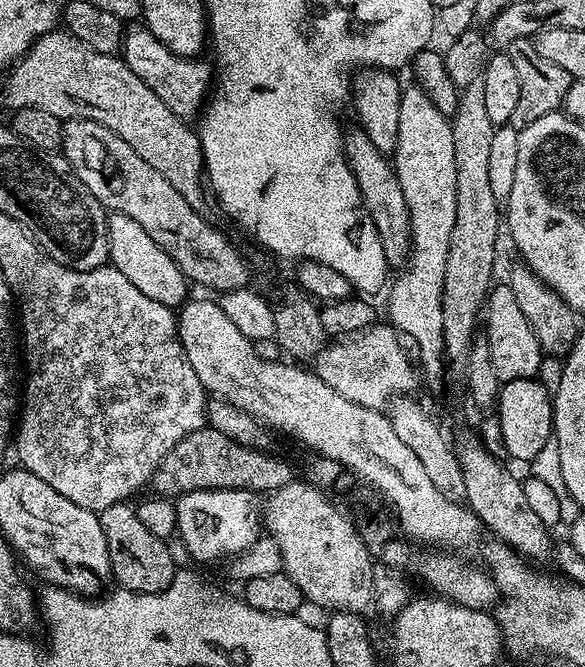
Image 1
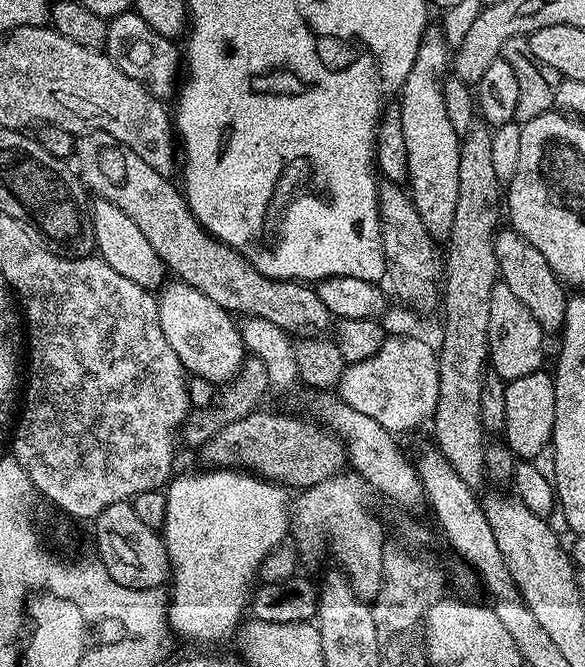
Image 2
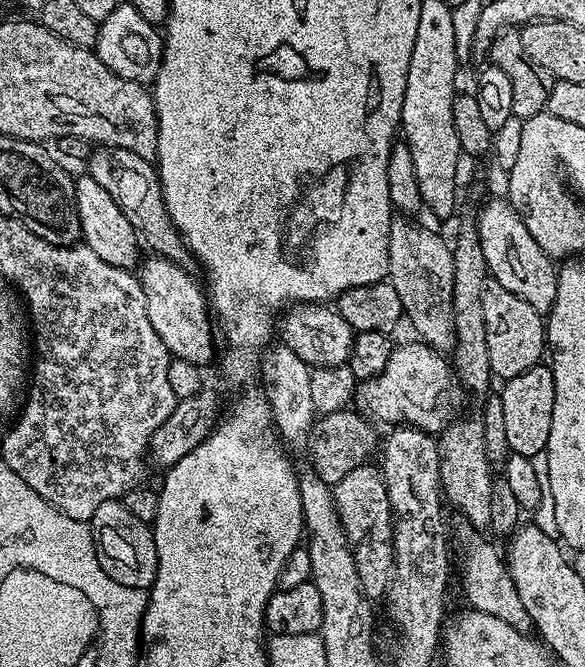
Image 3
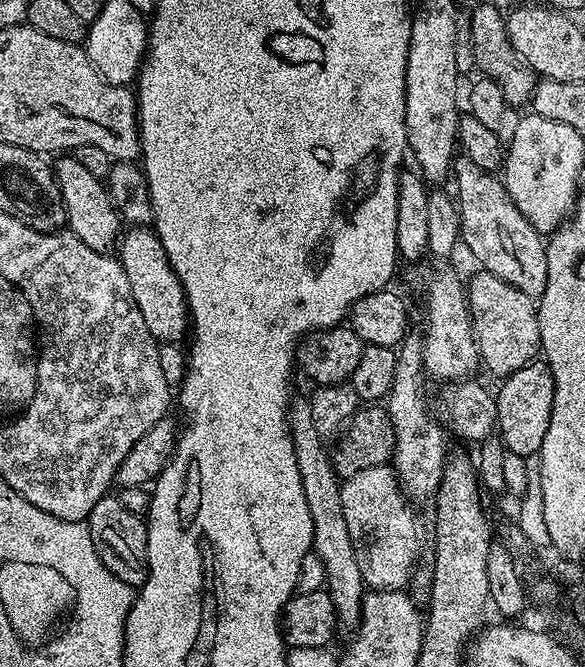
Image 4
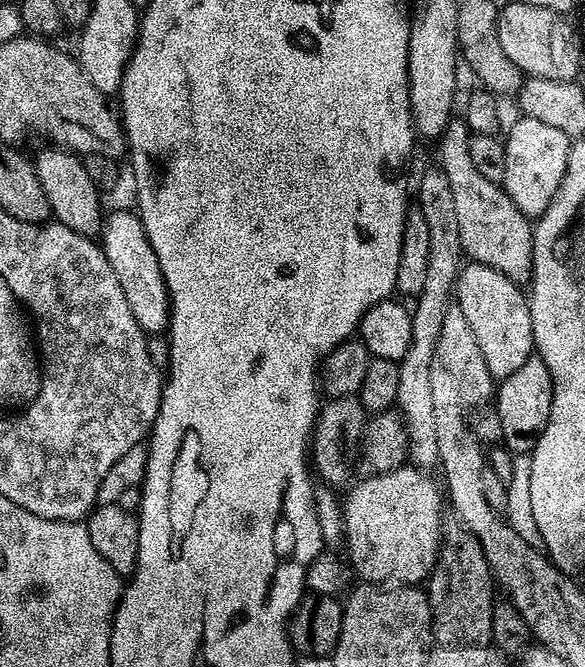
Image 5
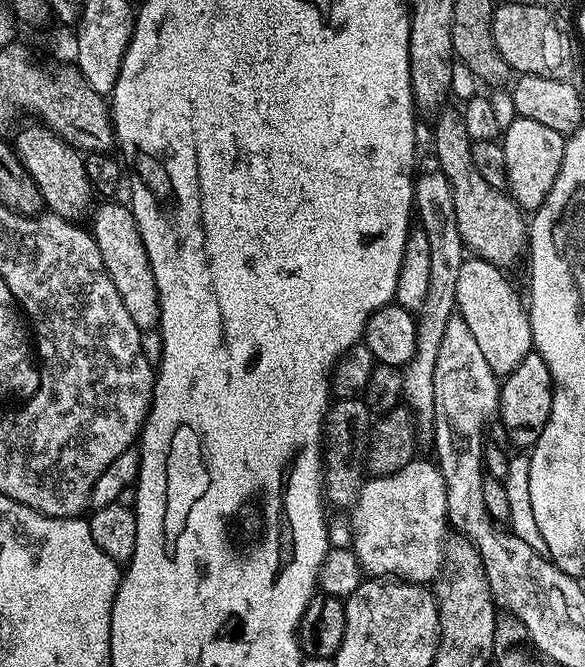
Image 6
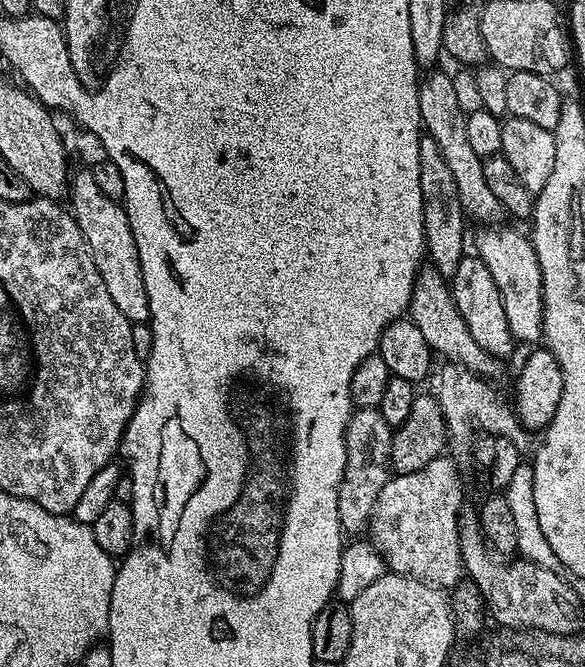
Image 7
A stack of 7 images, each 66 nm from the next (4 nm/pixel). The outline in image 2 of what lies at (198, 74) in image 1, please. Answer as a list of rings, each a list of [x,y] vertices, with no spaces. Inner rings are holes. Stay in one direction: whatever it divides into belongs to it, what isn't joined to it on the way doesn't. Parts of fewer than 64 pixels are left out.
[[[129,10],[108,21],[104,48],[109,58],[118,66],[118,70],[122,70],[122,74],[134,78],[159,100],[168,102],[173,99],[174,89],[182,72],[181,49],[172,44],[175,43],[169,37],[158,34],[158,30],[154,30],[154,26],[146,22],[146,18],[139,16],[135,10]]]

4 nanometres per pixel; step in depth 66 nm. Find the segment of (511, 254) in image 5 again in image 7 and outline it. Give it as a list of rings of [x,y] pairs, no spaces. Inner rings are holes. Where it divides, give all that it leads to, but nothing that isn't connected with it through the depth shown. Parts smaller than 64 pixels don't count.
[[[432,72],[428,77],[423,77],[420,80],[420,122],[423,131],[430,137],[434,138],[434,142],[438,142],[438,150],[442,150],[442,158],[446,158],[446,166],[450,166],[450,174],[454,174],[454,183],[458,186],[458,202],[462,202],[462,210],[464,211],[465,217],[469,221],[477,220],[477,225],[480,226],[496,226],[501,223],[500,219],[505,219],[506,213],[502,202],[498,202],[498,198],[494,198],[494,193],[491,192],[490,186],[486,186],[486,178],[482,174],[482,166],[484,165],[483,159],[478,154],[474,154],[474,149],[470,146],[470,141],[466,135],[466,122],[468,121],[466,113],[462,110],[462,106],[458,106],[458,97],[454,91],[454,82],[452,81],[452,76],[449,73],[444,72]]]

